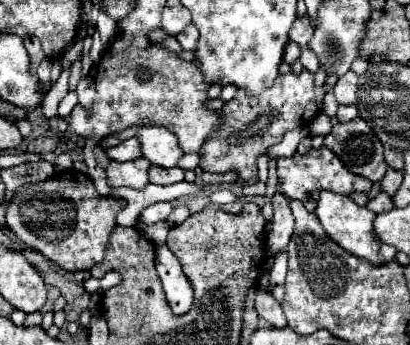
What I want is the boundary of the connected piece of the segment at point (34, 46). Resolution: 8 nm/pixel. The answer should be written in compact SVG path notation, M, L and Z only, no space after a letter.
M24 38L24 46L26 46L26 52L28 52L28 56L30 56L29 72L35 75L40 64L40 60L44 58L44 52L42 52L40 42L38 42L36 38Z

